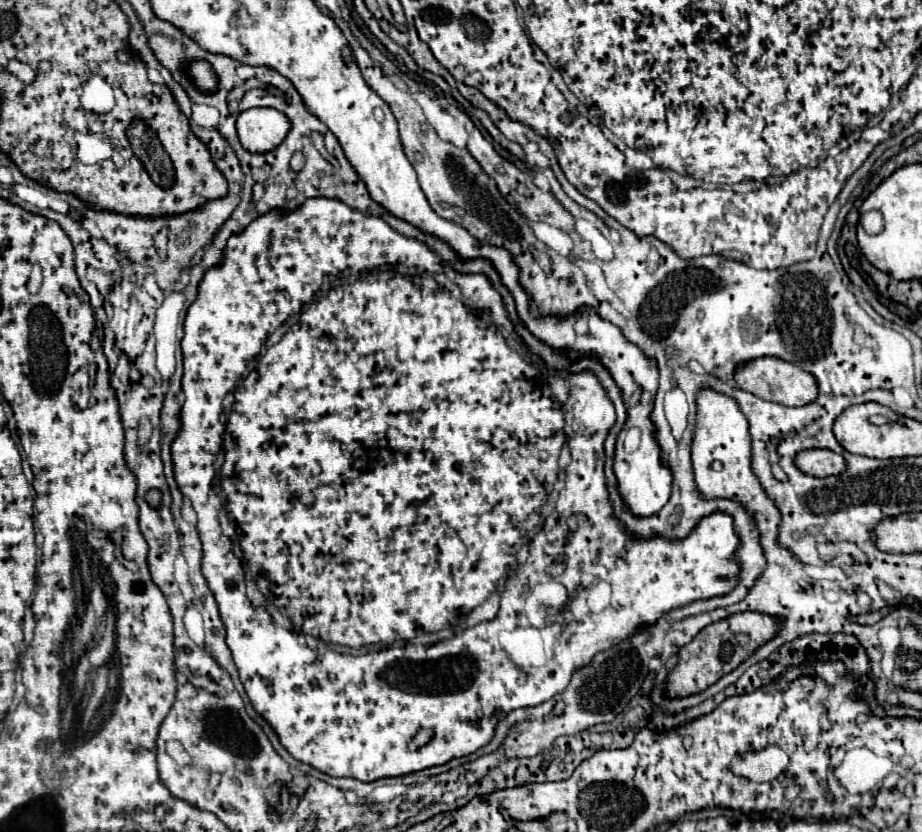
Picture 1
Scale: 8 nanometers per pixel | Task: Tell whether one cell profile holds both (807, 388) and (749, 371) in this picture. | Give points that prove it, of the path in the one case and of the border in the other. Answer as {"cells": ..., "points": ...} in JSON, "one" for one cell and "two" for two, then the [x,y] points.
{"cells":"one","points":[[777,379],[768,368]]}

